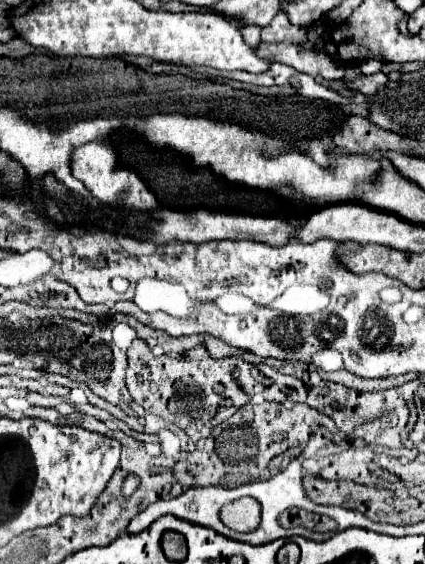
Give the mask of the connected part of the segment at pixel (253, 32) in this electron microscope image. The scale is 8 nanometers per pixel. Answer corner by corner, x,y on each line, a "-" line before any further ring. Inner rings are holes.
244,26
244,28
240,28
240,32
248,46
256,48
260,44
260,26

